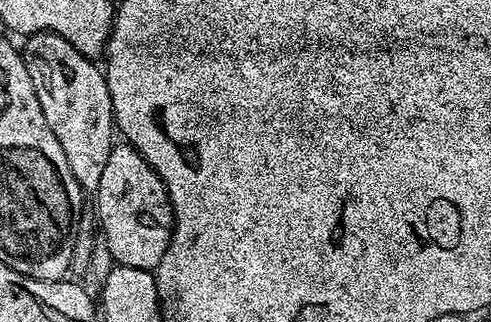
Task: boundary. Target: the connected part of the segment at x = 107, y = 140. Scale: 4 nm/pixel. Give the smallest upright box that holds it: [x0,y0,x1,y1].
[23,31,114,193]

